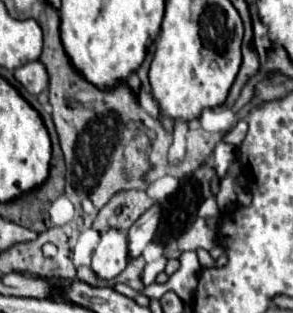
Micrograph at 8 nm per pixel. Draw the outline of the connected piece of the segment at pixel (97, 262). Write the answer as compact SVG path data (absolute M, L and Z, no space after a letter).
M107 231L93 253L91 269L99 279L115 279L127 267L127 237L123 231Z

